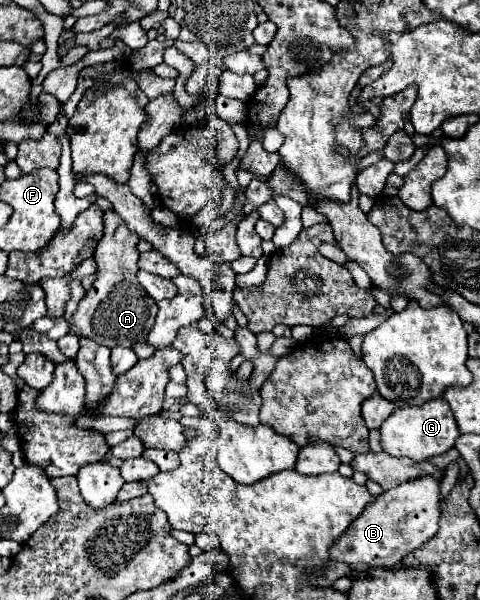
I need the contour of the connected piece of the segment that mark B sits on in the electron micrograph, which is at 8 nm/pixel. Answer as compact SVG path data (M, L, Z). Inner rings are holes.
M436 476L406 480L398 484L398 488L382 492L330 548L330 558L346 564L368 564L372 568L396 566L396 562L426 544L438 532L440 500L440 480Z

